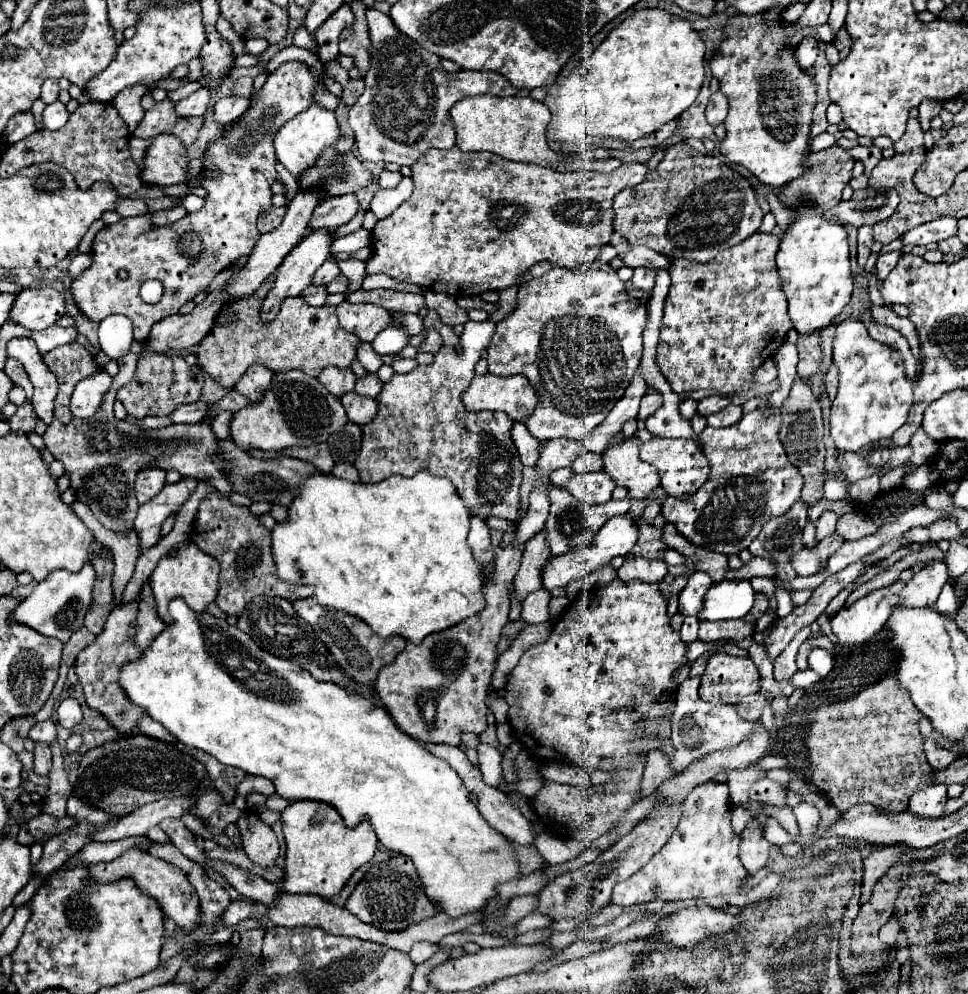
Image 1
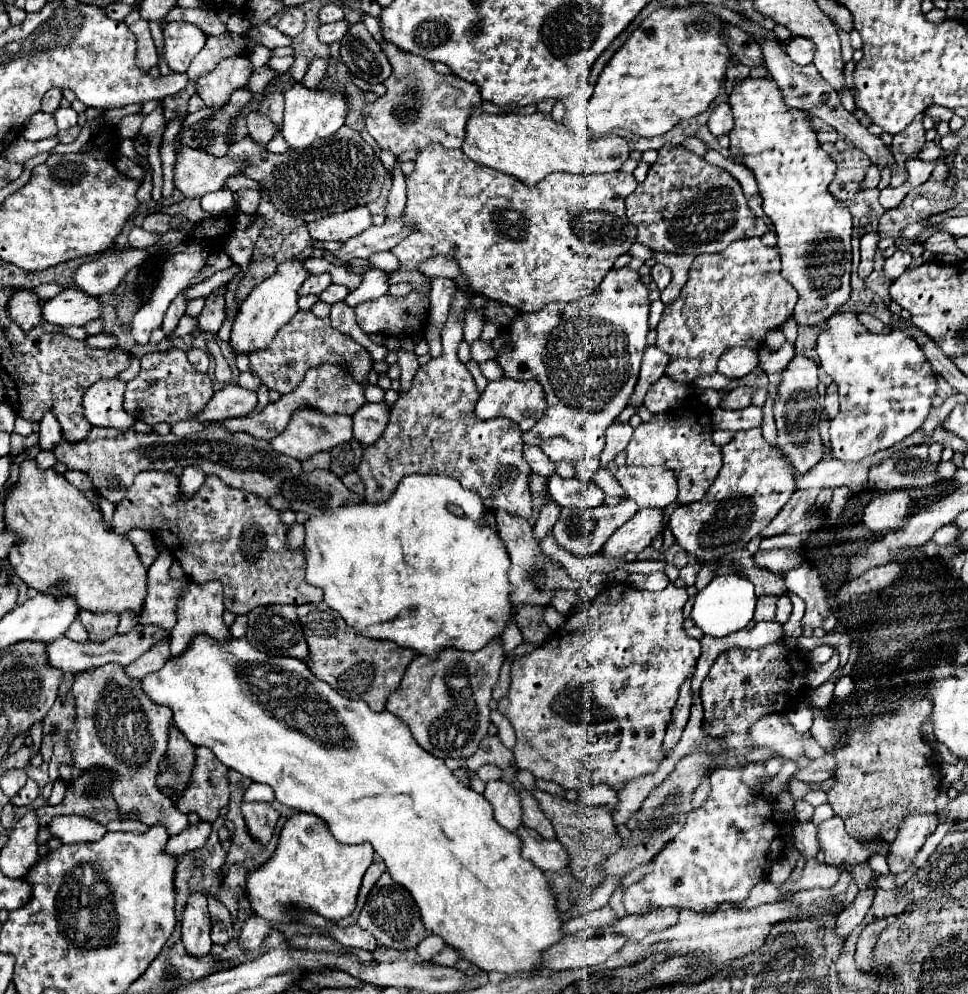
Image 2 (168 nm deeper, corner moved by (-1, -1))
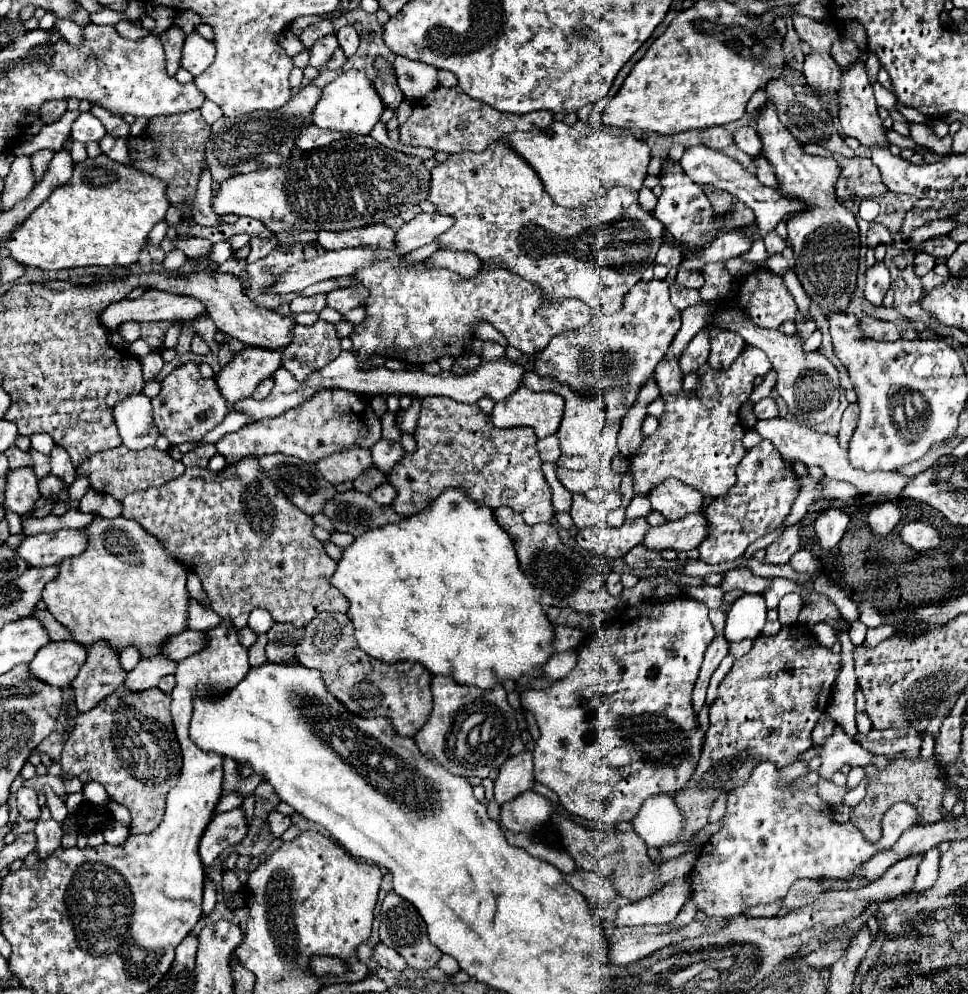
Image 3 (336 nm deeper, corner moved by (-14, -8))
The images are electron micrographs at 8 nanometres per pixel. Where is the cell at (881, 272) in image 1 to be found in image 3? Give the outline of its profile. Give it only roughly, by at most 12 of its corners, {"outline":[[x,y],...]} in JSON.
{"outline":[[916,254],[914,272],[924,276],[934,268],[934,256]]}

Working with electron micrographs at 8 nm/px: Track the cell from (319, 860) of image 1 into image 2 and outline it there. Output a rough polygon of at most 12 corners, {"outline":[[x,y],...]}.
{"outline":[[295,813],[271,859],[245,877],[261,949],[287,909],[341,921],[355,911],[373,849],[341,845]]}

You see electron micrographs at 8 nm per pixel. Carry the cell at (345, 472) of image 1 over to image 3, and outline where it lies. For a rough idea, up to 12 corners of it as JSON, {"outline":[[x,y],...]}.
{"outline":[[386,482],[372,490],[374,502],[390,504],[396,490]]}

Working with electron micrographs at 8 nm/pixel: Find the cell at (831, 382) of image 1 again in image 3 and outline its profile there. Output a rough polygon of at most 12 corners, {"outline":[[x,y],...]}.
{"outline":[[848,404],[842,414],[838,440],[848,448],[848,440],[858,420],[858,404]]}

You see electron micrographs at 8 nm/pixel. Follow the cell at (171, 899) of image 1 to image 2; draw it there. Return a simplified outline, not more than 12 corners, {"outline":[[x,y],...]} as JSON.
{"outline":[[191,893],[181,941],[193,957],[211,951],[205,895]]}

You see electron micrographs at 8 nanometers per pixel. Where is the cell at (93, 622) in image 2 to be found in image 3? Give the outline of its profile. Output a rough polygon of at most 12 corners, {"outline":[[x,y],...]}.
{"outline":[[94,642],[72,682],[76,708],[94,708],[128,672],[110,642]]}

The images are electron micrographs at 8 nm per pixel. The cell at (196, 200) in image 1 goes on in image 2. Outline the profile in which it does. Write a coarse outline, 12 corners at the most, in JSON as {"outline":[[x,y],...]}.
{"outline":[[217,191],[201,199],[211,215],[235,213],[237,193]]}

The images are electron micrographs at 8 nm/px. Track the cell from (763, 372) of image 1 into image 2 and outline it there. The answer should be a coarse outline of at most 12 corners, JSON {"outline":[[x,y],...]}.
{"outline":[[739,385],[725,395],[721,407],[743,409],[751,405],[751,387]]}

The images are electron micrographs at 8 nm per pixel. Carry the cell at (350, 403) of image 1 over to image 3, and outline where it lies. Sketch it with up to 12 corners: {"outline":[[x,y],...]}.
{"outline":[[378,440],[372,448],[374,466],[390,472],[404,448],[400,442]]}

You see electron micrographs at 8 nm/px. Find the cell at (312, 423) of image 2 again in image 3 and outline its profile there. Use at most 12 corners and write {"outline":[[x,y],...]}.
{"outline":[[362,446],[330,454],[316,462],[332,484],[354,480],[372,466]]}

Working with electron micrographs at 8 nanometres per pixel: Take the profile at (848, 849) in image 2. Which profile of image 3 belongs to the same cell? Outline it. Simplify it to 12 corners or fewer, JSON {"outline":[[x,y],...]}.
{"outline":[[760,762],[728,792],[688,900],[704,916],[848,880],[918,824],[894,804],[870,844],[814,786]]}

